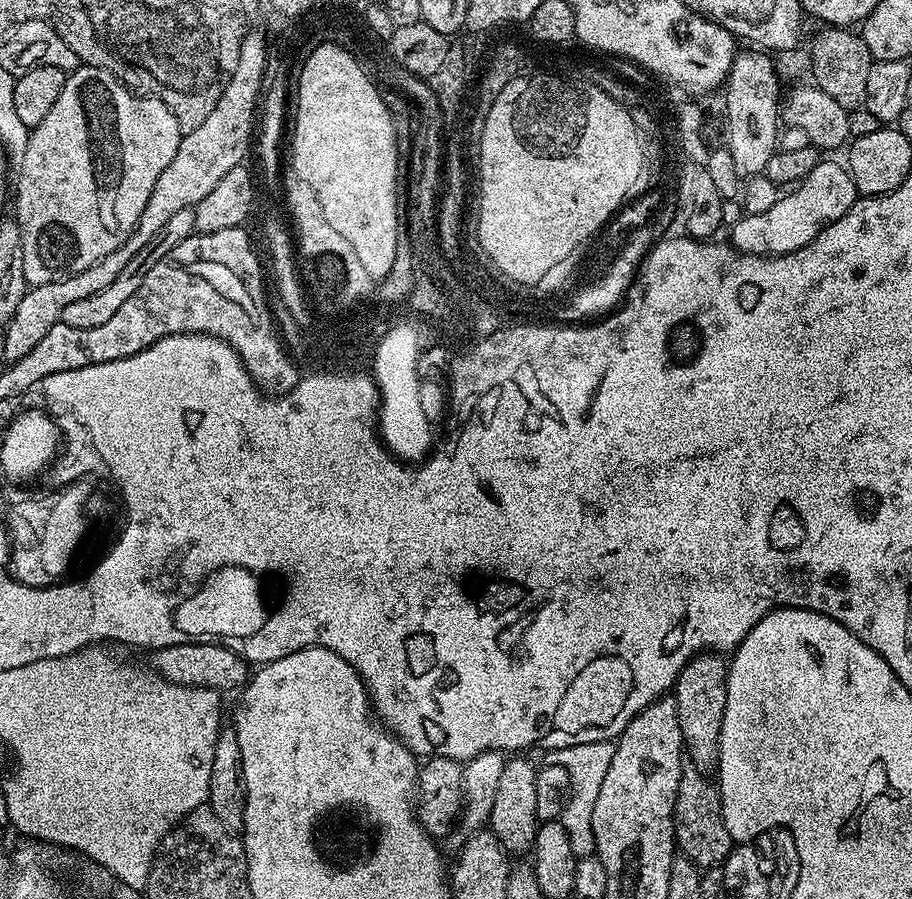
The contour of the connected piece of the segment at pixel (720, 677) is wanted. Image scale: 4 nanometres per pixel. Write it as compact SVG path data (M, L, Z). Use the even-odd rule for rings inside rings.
M707 650L686 662L674 685L678 726L682 730L684 752L687 759L705 774L711 773L711 768L713 771L720 759L720 731L726 710L727 685L728 664L725 657Z

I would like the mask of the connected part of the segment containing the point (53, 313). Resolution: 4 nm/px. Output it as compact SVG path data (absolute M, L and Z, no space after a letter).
M245 31L242 38L242 50L238 52L238 67L234 69L230 82L226 82L226 90L222 90L222 98L218 98L218 106L214 106L214 110L210 112L206 122L202 122L202 126L198 126L198 130L190 130L181 135L178 154L174 154L174 162L170 162L170 166L166 166L166 170L162 170L162 175L154 184L154 190L150 194L150 202L146 202L146 210L142 210L142 218L134 231L129 234L128 240L122 242L122 246L118 246L118 250L106 254L106 258L102 258L86 270L75 272L72 276L64 276L61 280L33 284L29 287L26 298L22 298L18 310L14 310L14 318L10 318L10 322L3 325L2 328L2 338L6 342L6 356L3 360L5 365L18 362L18 358L26 358L26 354L30 354L30 350L34 350L34 346L38 346L38 342L42 342L42 338L46 338L50 326L60 323L62 310L66 310L66 306L71 306L73 302L79 302L89 294L98 294L98 290L110 286L110 282L114 282L114 278L118 278L118 274L126 266L126 262L130 262L130 258L134 258L134 254L138 254L138 250L142 250L142 246L146 246L150 242L150 238L154 238L154 234L158 234L158 230L162 230L162 226L166 226L166 222L170 222L173 214L178 214L178 210L195 209L196 204L202 202L202 198L206 198L206 194L210 194L210 190L214 190L214 186L218 186L218 182L222 182L222 178L226 178L226 174L230 174L230 170L241 167L245 163L244 155L247 152L249 154L250 145L254 140L254 125L258 120L258 105L262 100L264 71L267 68L270 45L268 40L264 41L258 33L252 31Z

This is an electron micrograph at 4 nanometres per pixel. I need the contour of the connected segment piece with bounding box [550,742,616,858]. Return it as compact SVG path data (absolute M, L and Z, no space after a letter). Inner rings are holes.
M590 742L569 748L557 748L551 753L551 763L562 766L572 783L572 791L558 819L570 838L570 846L577 858L591 856L595 853L594 842L594 802L598 802L598 790L602 790L602 778L610 770L610 761L614 759L616 744L612 742Z

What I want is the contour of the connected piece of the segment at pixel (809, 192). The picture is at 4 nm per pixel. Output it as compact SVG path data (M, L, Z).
M828 158L821 159L820 163L806 174L806 178L795 185L791 190L785 191L766 214L745 215L737 224L731 225L730 243L739 252L754 254L755 256L781 256L802 250L826 226L838 222L850 206L858 199L858 193L852 175L848 173L843 163L835 164Z

